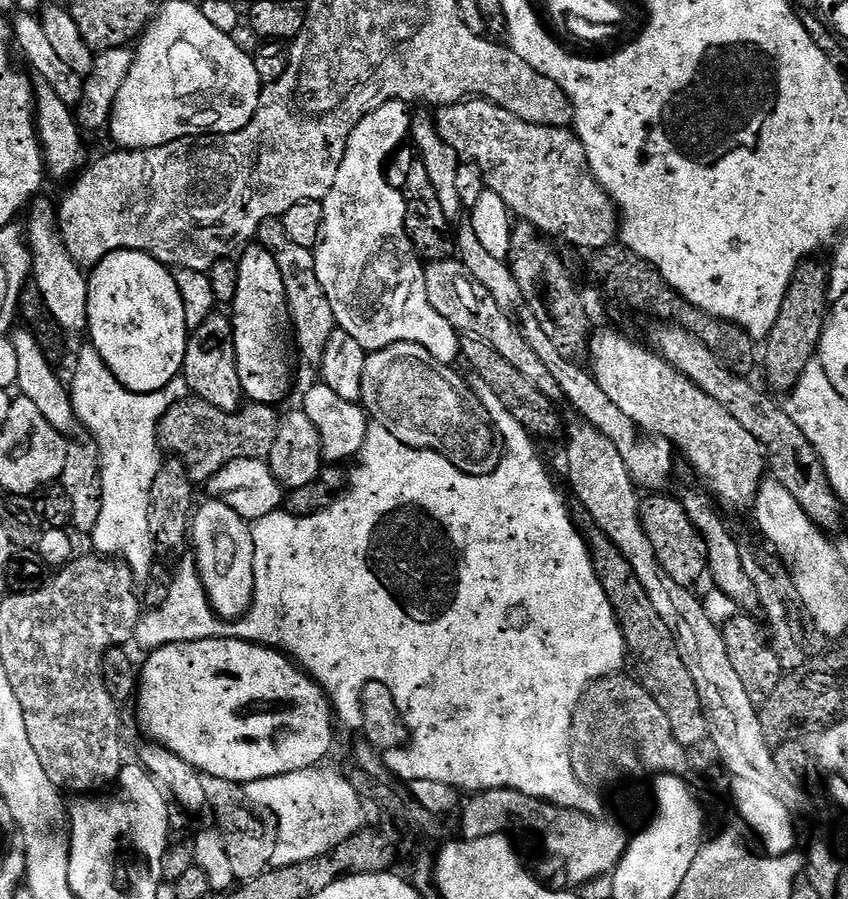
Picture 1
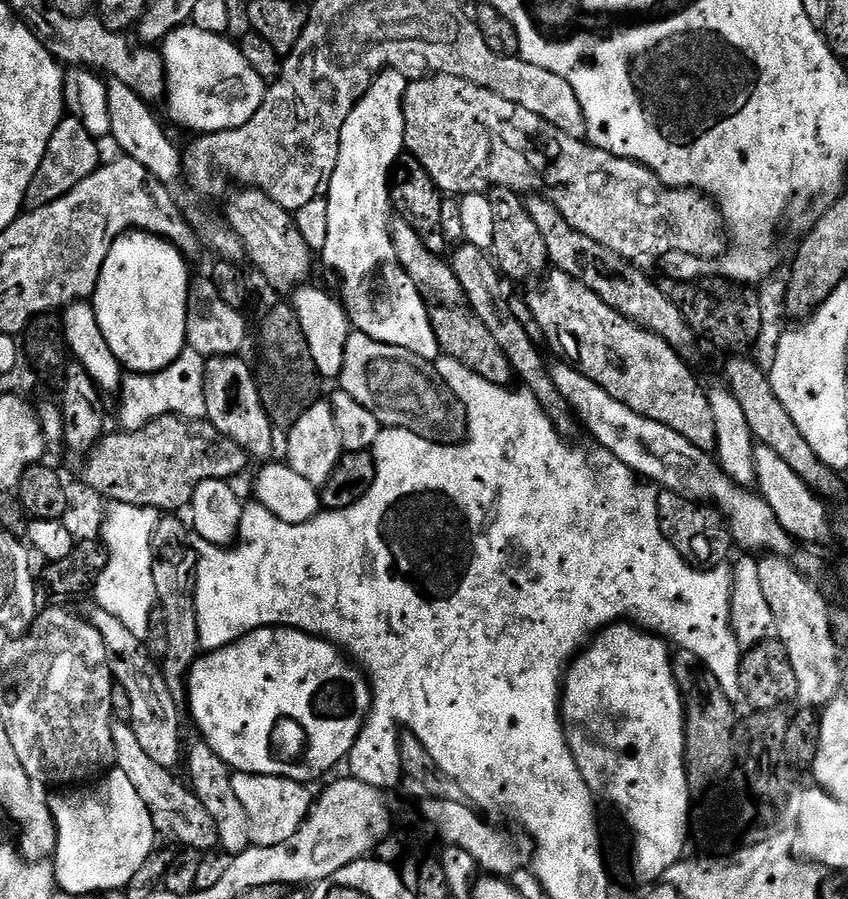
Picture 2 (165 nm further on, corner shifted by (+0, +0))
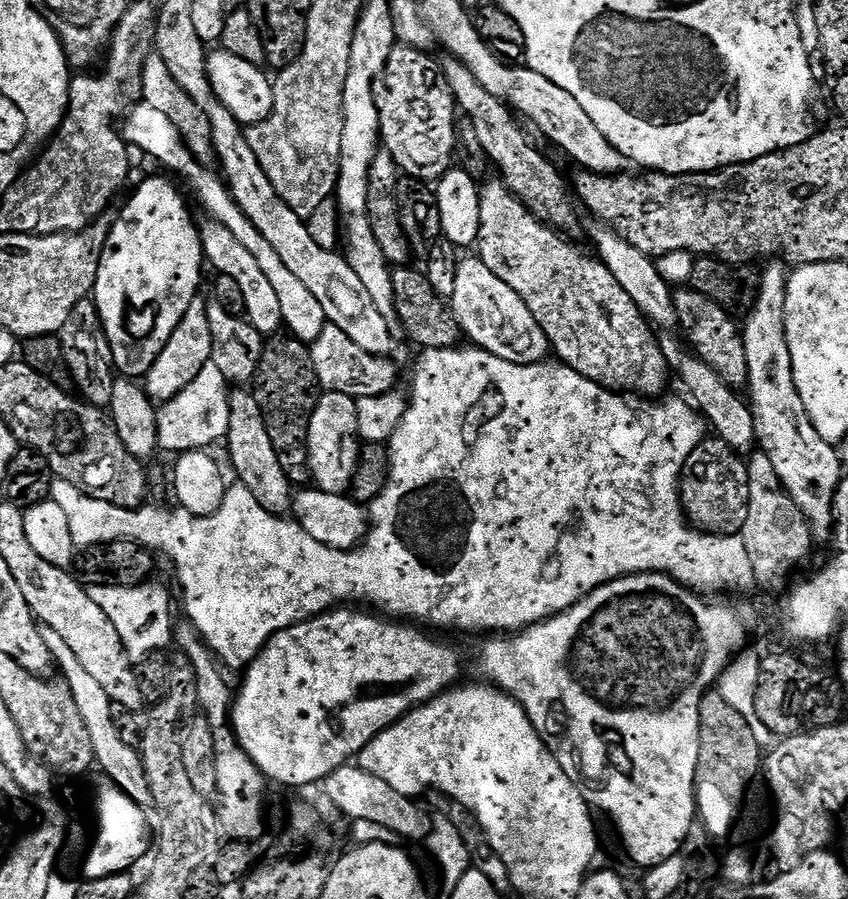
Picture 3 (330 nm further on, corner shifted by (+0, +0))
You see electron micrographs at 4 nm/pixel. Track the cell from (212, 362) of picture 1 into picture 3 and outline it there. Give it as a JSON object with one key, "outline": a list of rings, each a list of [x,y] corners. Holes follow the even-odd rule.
{"outline":[[[236,390],[230,395],[227,444],[228,452],[232,455],[232,468],[236,471],[235,479],[246,485],[250,494],[254,494],[254,498],[258,498],[258,506],[262,506],[275,516],[287,517],[292,512],[294,488],[288,483],[288,475],[282,470],[282,462],[278,462],[278,454],[274,454],[270,434],[266,434],[266,422],[262,418],[262,410],[251,391]]]}

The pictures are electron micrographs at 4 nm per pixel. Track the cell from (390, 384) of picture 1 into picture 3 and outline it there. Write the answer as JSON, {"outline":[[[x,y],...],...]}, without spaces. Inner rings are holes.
{"outline":[[[325,324],[322,334],[311,345],[314,370],[320,379],[321,389],[353,398],[361,396],[381,396],[393,391],[396,384],[396,368],[391,359],[368,354],[362,346],[354,346],[342,330],[333,324]]]}

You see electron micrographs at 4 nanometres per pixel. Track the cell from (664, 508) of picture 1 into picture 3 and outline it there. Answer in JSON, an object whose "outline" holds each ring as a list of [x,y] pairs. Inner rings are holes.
{"outline":[[[706,438],[686,458],[684,474],[680,477],[680,503],[691,527],[710,532],[713,536],[743,533],[750,506],[748,466],[745,457],[719,438]]]}

